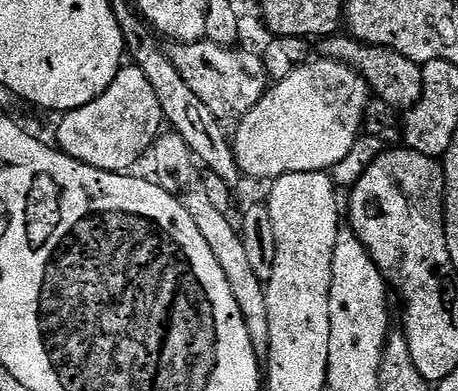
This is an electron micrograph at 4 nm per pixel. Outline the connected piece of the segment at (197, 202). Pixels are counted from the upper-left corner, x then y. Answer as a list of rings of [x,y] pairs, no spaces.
[[[164,133],[152,144],[150,160],[156,166],[155,182],[159,183],[170,197],[174,197],[190,213],[194,225],[206,237],[206,245],[210,245],[210,253],[222,265],[222,273],[226,273],[226,281],[230,281],[230,293],[234,293],[234,301],[238,301],[238,309],[242,309],[242,321],[246,321],[246,329],[250,333],[250,341],[254,345],[257,356],[264,357],[268,353],[270,341],[270,317],[266,314],[265,284],[254,273],[250,261],[246,257],[246,245],[242,245],[239,230],[231,223],[229,216],[214,209],[213,203],[203,185],[201,164],[193,155],[190,145],[182,141],[182,137],[175,133]]]

